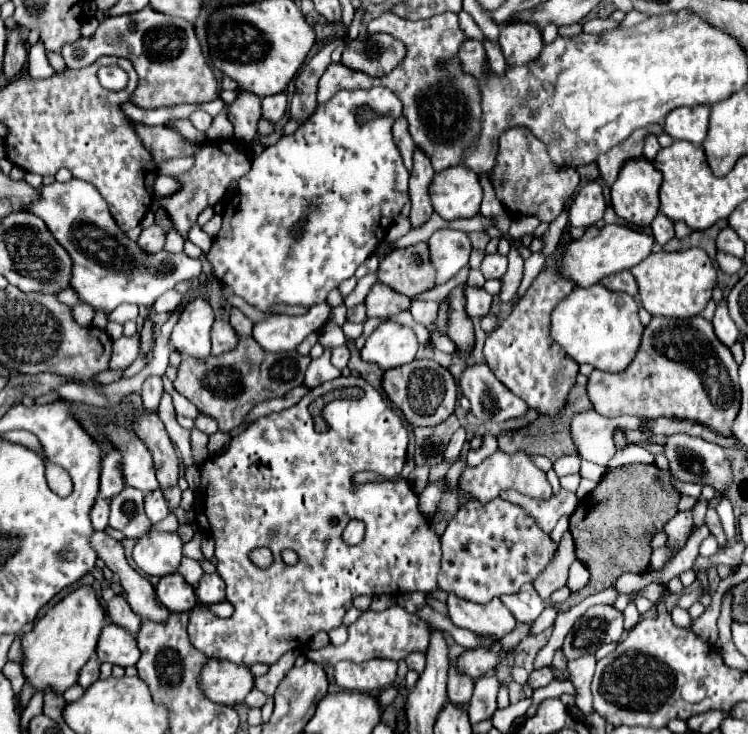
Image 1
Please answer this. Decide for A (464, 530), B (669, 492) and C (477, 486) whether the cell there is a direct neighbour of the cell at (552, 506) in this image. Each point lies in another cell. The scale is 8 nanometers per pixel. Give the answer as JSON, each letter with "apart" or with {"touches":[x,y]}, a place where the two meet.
{"A":{"touches":[525,514]},"B":{"touches":[576,507]},"C":{"touches":[525,495]}}

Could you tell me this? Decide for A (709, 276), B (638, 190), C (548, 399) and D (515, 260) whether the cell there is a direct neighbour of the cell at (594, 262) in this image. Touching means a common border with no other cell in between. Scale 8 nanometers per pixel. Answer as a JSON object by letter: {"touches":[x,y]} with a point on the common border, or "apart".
{"A":{"touches":[641,261]},"B":{"touches":[633,227]},"C":{"touches":[563,277]},"D":"apart"}

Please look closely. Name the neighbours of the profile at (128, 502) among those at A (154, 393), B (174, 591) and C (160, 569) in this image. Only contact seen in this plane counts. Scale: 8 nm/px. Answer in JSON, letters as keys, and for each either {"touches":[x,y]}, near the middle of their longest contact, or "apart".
{"A":"apart","B":"apart","C":{"touches":[145,533]}}

